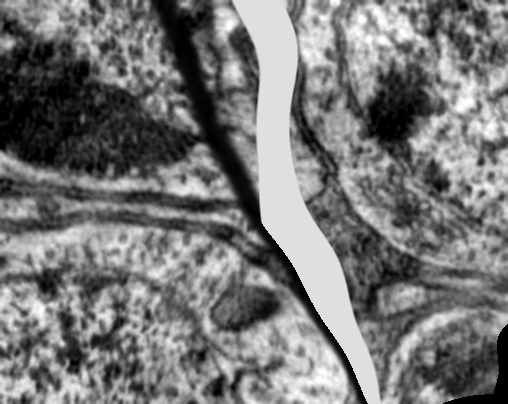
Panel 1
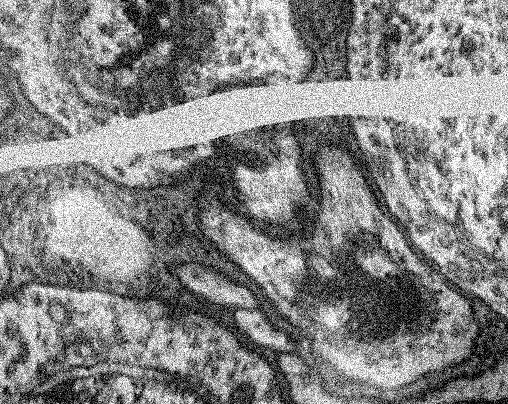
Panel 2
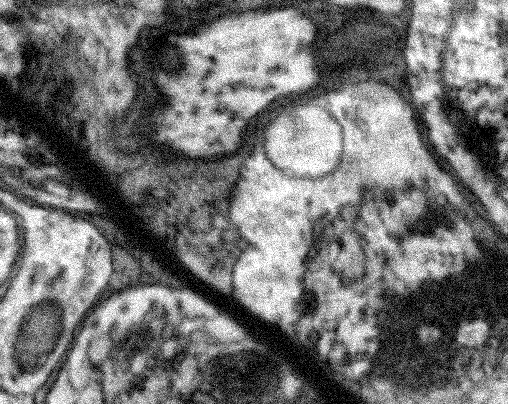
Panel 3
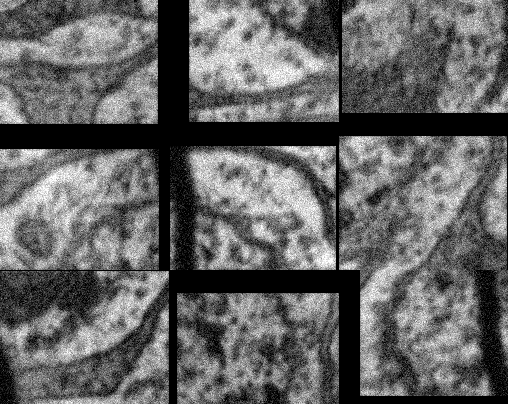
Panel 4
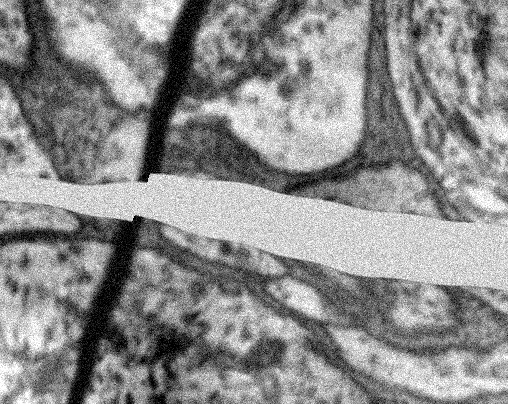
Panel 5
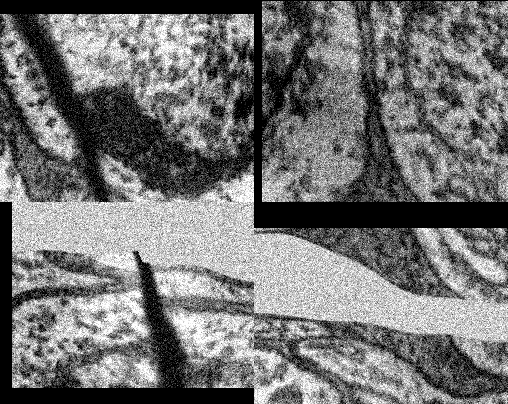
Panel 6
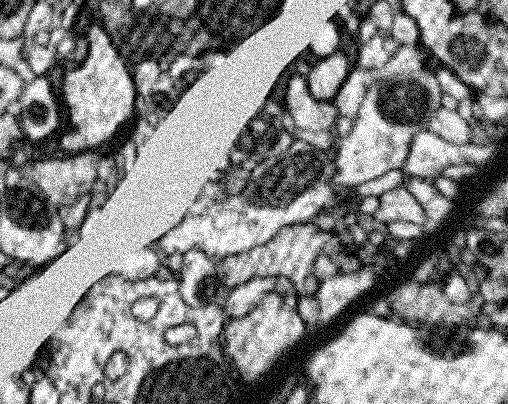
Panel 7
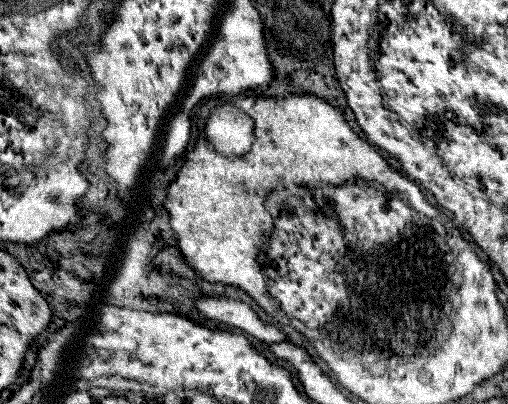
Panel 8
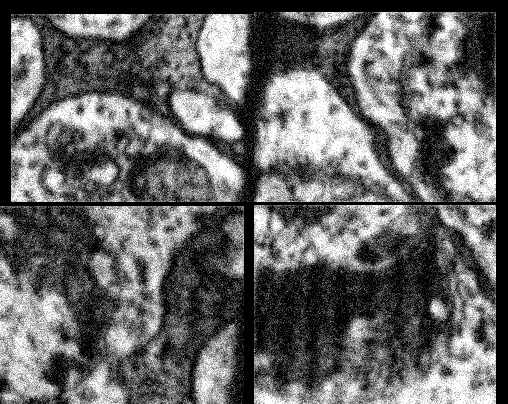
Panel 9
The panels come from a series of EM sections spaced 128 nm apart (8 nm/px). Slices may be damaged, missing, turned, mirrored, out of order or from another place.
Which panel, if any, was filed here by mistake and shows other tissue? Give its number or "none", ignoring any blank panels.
7

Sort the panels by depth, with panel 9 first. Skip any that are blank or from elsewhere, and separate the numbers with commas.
9, 3, 8, 2, 5, 6, 4, 1

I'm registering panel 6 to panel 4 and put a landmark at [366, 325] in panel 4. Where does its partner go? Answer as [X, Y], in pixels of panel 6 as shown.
[341, 29]

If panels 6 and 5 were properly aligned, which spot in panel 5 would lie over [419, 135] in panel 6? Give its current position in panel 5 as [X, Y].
[421, 104]

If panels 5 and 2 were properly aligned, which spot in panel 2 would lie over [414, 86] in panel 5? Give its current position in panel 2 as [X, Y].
[371, 132]

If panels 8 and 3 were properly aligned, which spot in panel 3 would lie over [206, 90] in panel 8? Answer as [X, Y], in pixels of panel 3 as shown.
[277, 104]

